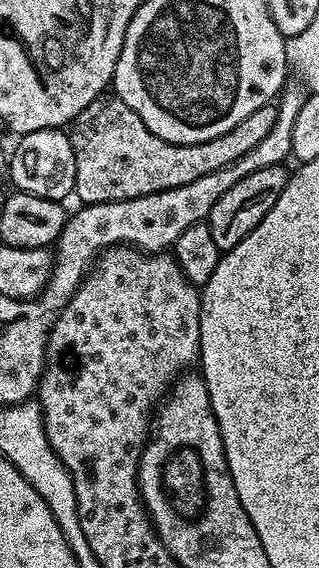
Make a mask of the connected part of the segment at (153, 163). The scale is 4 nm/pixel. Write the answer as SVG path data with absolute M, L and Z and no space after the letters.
M99 96L90 105L83 107L83 111L79 111L68 130L71 147L75 151L75 197L78 197L78 202L87 205L104 201L133 201L143 195L190 185L202 175L211 175L211 171L219 171L235 163L235 159L247 155L247 151L251 151L251 147L258 145L270 133L271 127L275 127L276 118L276 108L267 104L259 107L259 111L251 111L251 115L243 119L243 123L235 123L231 131L215 139L207 139L203 143L176 145L159 139L159 135L151 132L143 123L143 119L139 119L139 115L135 115L135 111L131 111L131 107L127 107L127 103L120 101L117 96Z

